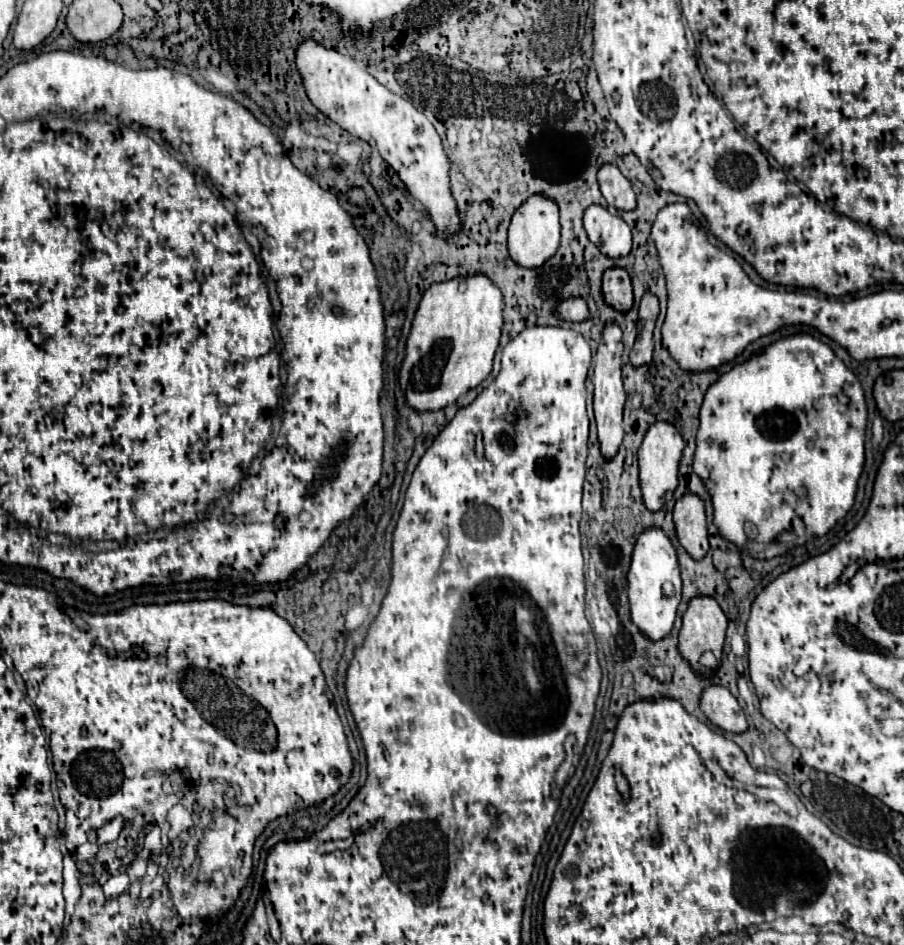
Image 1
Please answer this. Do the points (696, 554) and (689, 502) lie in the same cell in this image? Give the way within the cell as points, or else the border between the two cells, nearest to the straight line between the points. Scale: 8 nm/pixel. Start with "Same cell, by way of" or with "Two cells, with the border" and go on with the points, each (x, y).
Same cell, by way of (696, 528)

